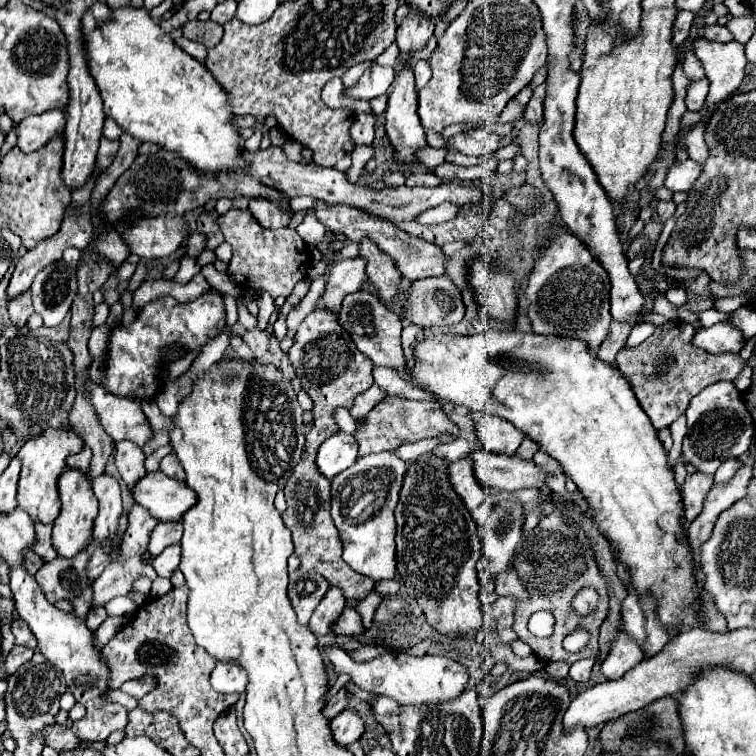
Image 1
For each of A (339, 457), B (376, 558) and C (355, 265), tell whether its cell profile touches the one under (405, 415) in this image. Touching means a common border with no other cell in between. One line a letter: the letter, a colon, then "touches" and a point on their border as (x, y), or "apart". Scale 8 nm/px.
A: touches (357, 445)
B: touches (376, 452)
C: apart

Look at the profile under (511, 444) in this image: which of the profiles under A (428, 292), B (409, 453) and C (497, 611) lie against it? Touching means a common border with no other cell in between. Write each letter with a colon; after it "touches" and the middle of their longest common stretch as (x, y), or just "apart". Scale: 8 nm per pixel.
A: apart
B: apart
C: apart

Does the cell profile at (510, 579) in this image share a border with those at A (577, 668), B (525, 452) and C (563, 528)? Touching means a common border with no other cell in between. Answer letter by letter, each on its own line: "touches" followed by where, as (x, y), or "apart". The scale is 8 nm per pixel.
A: apart
B: apart
C: touches (522, 584)

